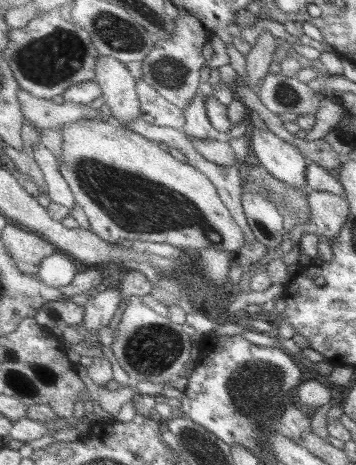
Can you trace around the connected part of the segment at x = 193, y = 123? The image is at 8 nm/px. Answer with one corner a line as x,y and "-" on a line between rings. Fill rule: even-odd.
203,82
197,89
197,95
193,97
193,101
184,109
185,126
181,131
190,141
193,139
215,141
221,137
207,119
205,102
209,98
213,98
213,87
208,82

